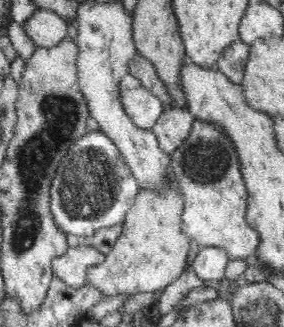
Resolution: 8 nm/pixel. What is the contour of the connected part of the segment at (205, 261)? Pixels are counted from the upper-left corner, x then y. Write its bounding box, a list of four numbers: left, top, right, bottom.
[192,247,231,281]

